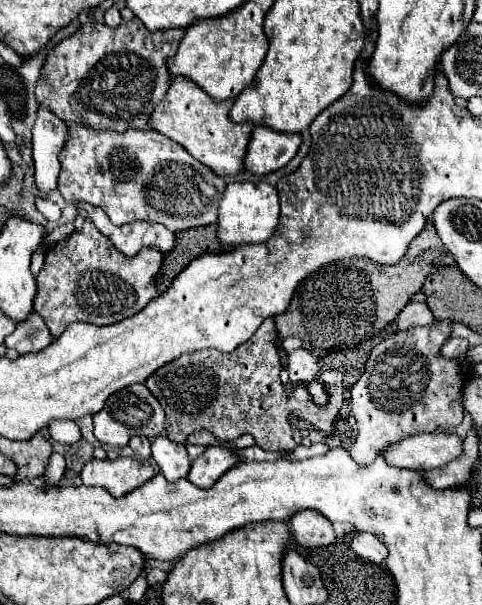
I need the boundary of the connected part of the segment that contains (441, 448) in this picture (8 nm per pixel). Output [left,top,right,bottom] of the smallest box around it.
[380,434,462,470]

